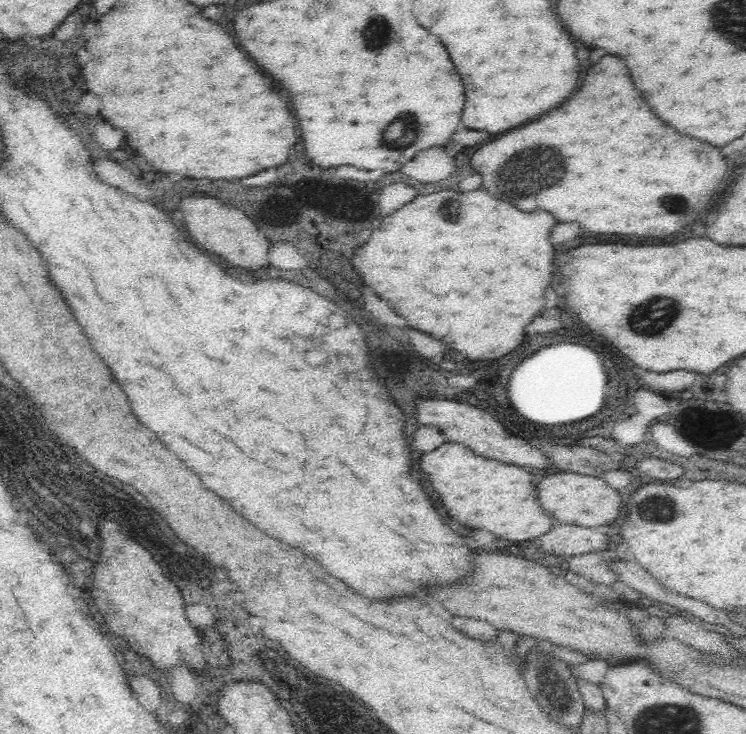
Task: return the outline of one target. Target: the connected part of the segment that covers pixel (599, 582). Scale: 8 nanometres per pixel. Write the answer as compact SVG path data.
M608 550L578 556L564 555L564 560L568 564L568 570L584 577L588 585L597 588L605 585L618 587L616 575L608 569L608 564L612 560L620 560L616 557L616 552Z

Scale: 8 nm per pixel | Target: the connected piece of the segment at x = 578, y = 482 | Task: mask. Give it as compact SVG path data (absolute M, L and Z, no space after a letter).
M556 472L536 482L535 495L544 512L566 524L578 524L585 528L604 529L612 524L620 512L620 495L618 489L606 488L598 478L582 476L576 472Z

